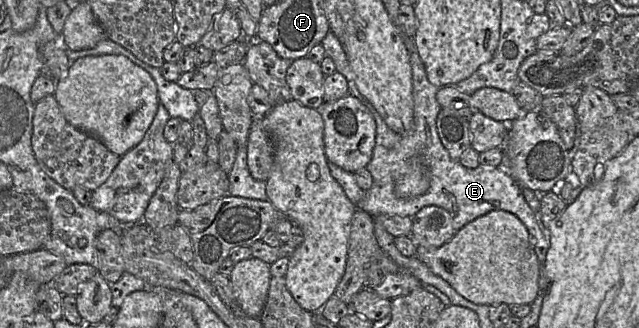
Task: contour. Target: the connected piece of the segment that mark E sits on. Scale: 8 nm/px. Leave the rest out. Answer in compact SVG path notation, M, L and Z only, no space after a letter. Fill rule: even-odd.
M330 30L323 38L321 45L325 50L325 56L333 60L336 71L347 80L348 94L357 98L368 109L376 124L372 158L365 167L372 176L373 184L365 192L364 198L356 204L357 209L367 212L372 217L388 214L407 216L412 219L423 207L439 206L451 215L455 232L459 231L467 223L491 211L507 211L518 217L526 226L538 260L541 264L544 263L549 249L549 242L540 229L534 212L524 198L522 187L503 167L479 165L475 169L465 168L459 161L453 160L442 145L436 129L436 118L441 109L436 100L436 93L439 88L428 81L424 64L417 53L416 47L415 50L409 53L412 74L413 122L408 131L398 134L386 125L376 109L358 91L355 84L355 74L351 69L344 49ZM408 159L421 159L421 163L429 169L430 187L421 196L403 199L397 197L394 192L394 171L398 170Z

